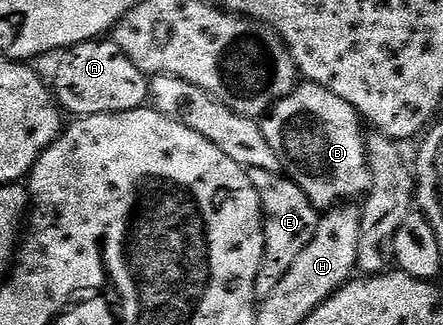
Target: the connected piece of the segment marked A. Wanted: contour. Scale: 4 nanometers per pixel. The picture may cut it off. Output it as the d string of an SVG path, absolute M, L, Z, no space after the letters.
M94 40L73 46L60 55L57 75L51 78L51 89L57 105L73 116L90 118L100 114L118 114L142 109L150 101L150 79L112 40Z

